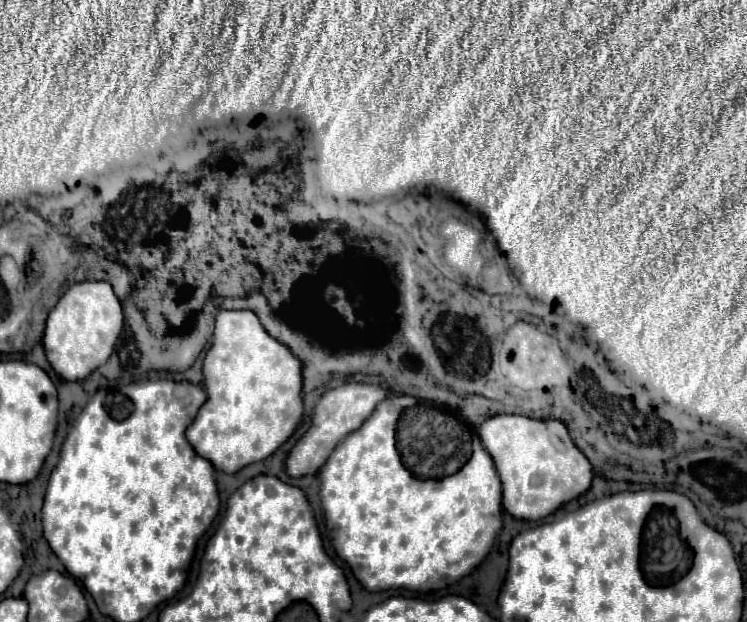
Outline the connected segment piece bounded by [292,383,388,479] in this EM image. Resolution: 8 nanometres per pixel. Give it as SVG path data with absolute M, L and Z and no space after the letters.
M344 383L336 389L326 391L314 407L310 429L292 447L292 477L298 479L298 477L314 475L324 465L326 457L334 451L338 441L344 439L354 429L358 429L362 425L362 421L366 421L366 417L370 417L374 407L386 395L388 395L388 391L384 387L362 385L362 383Z

